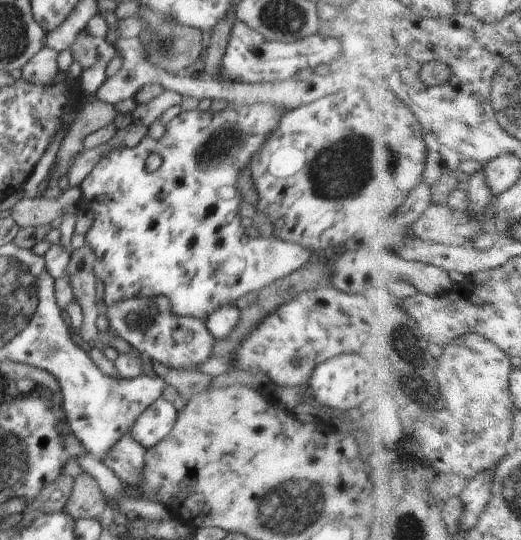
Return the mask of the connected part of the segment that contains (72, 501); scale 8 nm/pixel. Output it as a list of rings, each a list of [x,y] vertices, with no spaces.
[[[83,472],[75,479],[73,491],[67,499],[64,512],[74,519],[98,519],[106,507],[105,496],[97,481],[89,473]]]

